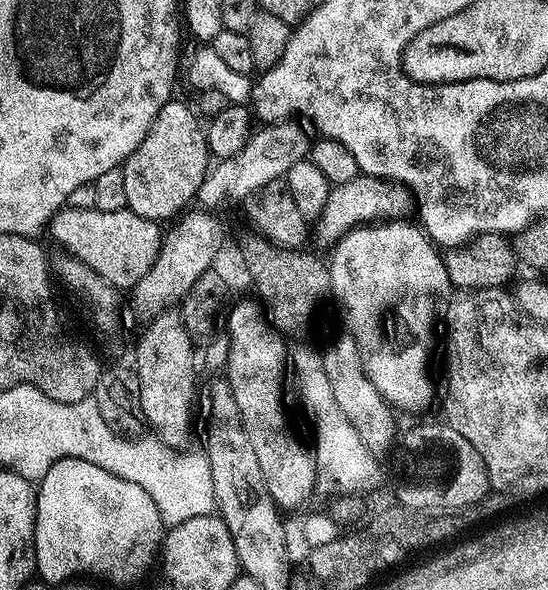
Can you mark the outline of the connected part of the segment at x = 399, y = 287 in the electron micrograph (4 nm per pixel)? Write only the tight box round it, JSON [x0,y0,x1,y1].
[328,219,450,345]

